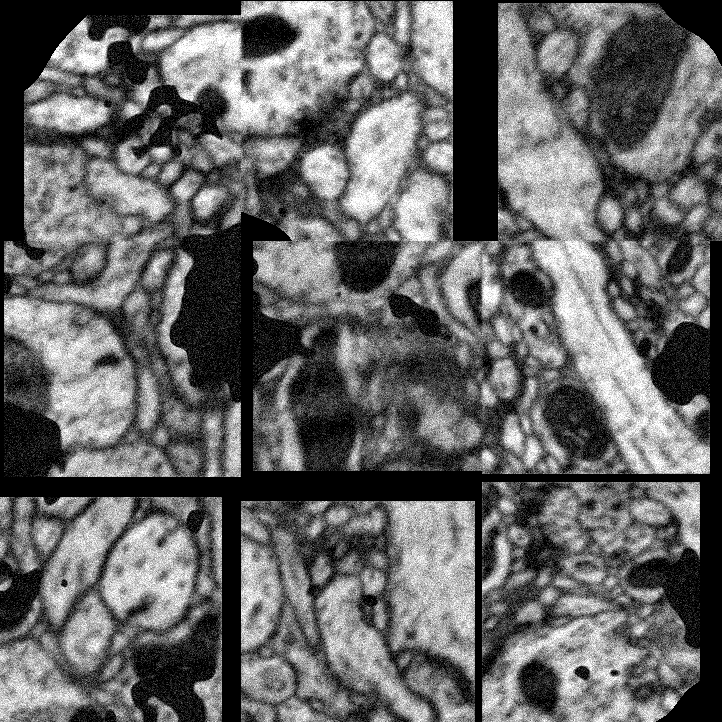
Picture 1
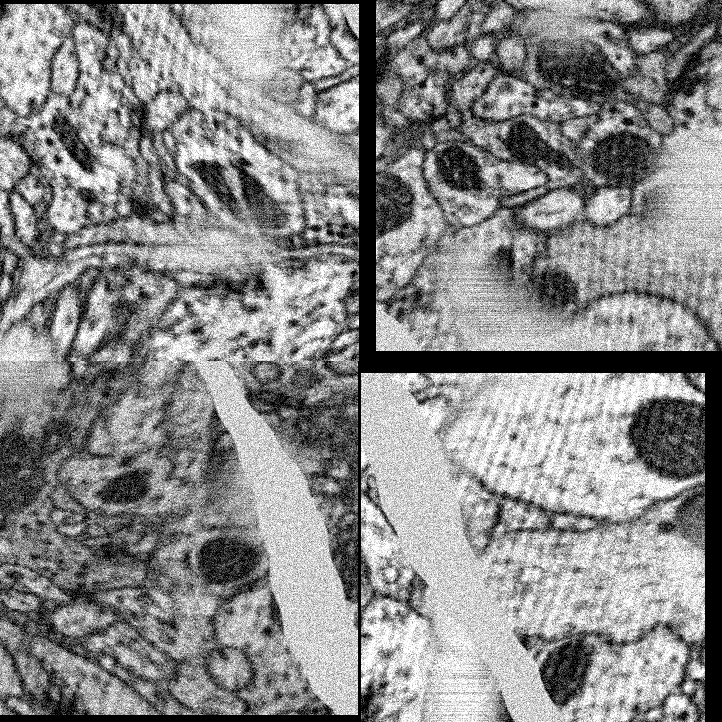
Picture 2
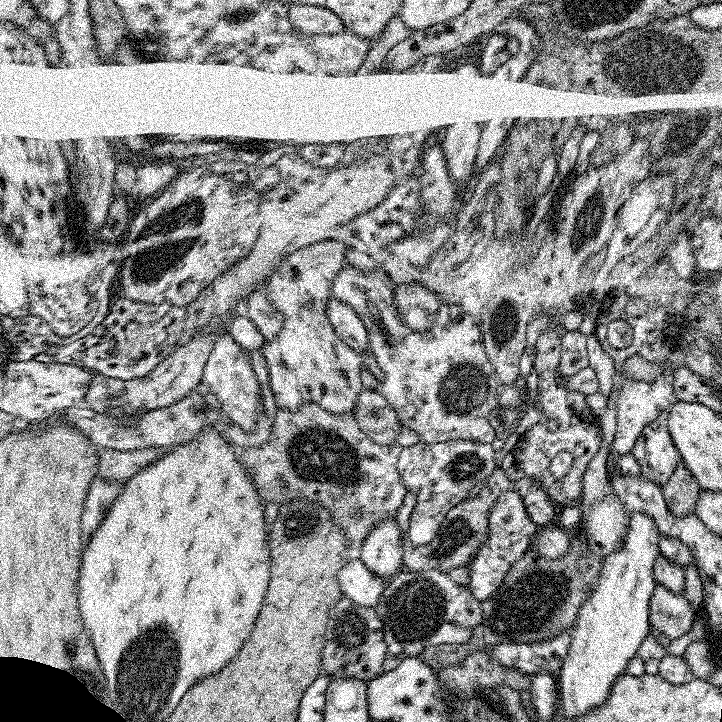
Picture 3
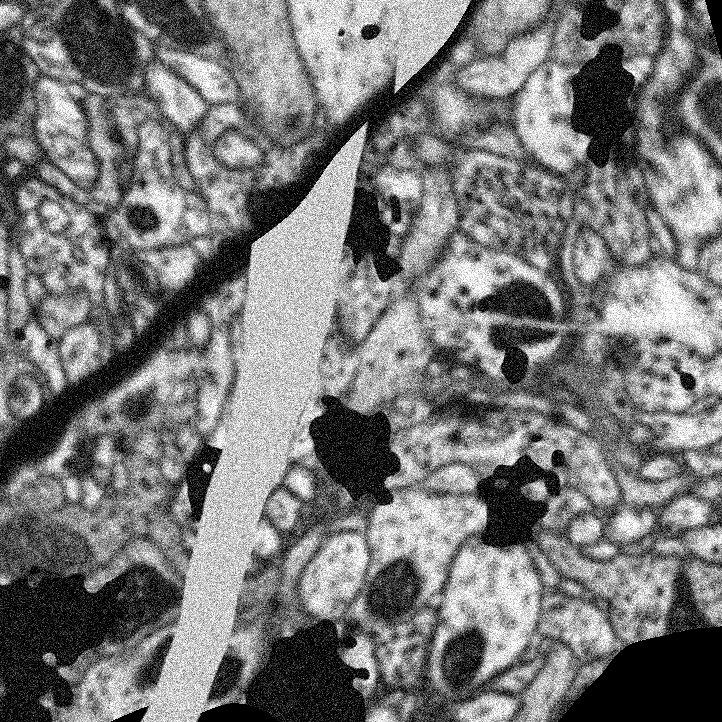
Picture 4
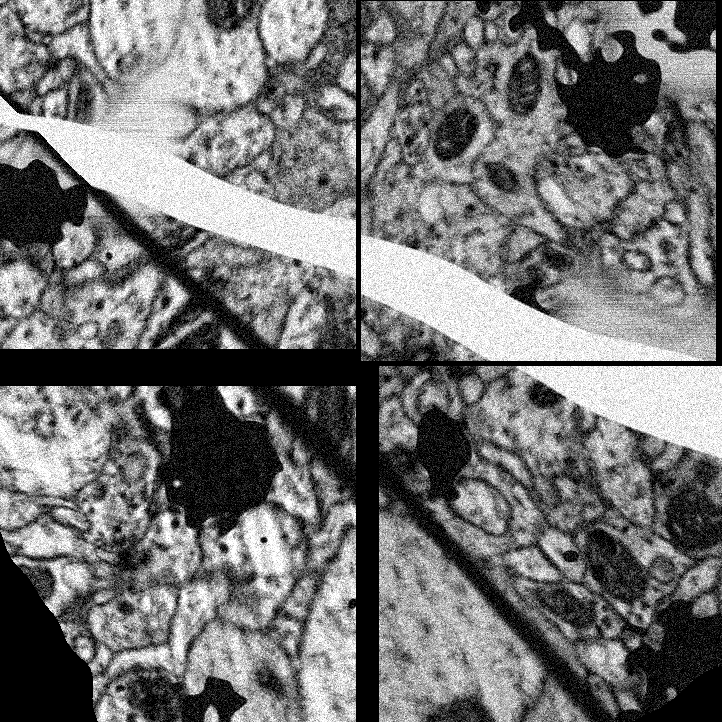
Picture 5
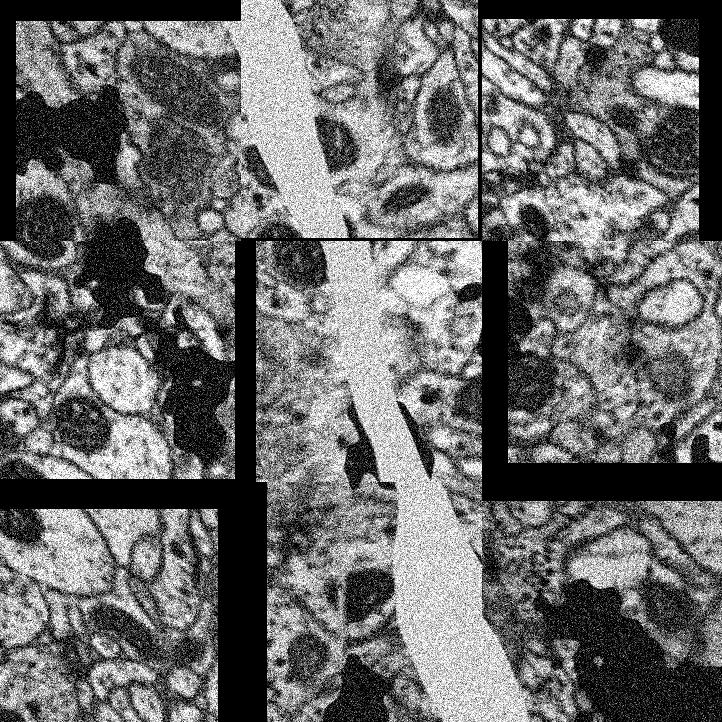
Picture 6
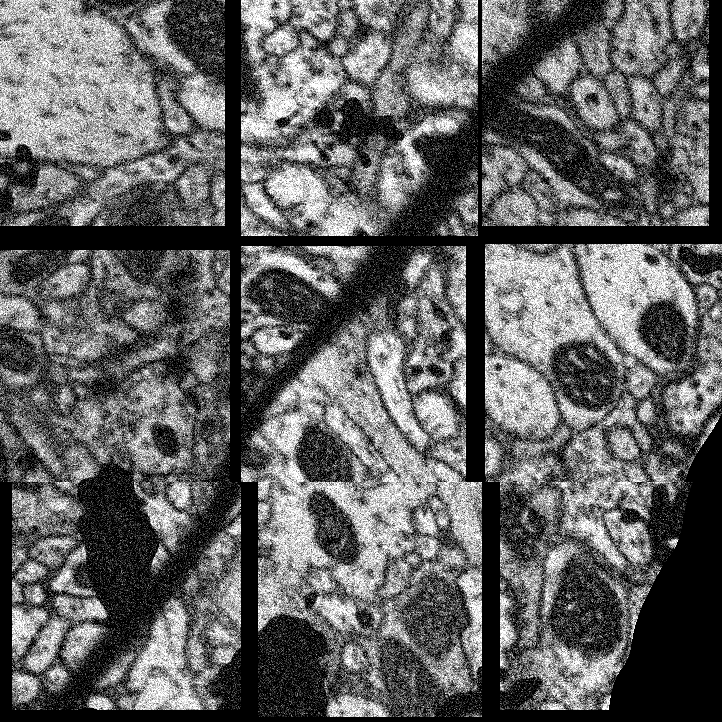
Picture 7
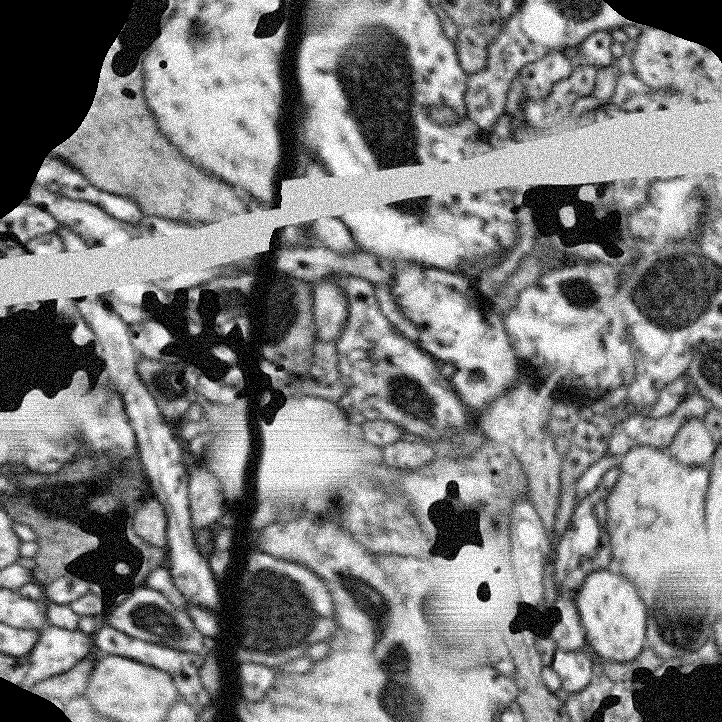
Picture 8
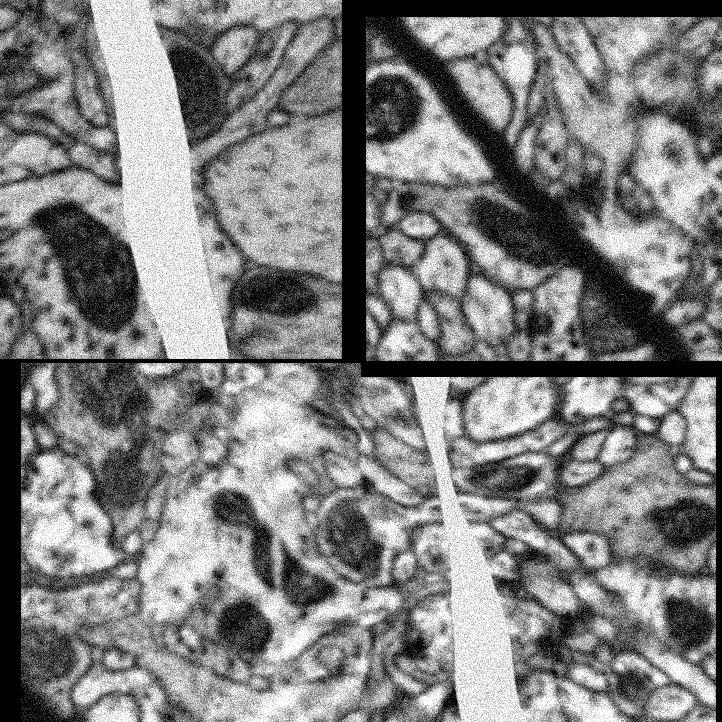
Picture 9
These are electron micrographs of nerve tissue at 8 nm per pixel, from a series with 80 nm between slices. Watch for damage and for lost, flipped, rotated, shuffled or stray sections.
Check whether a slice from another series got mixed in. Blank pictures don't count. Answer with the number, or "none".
1

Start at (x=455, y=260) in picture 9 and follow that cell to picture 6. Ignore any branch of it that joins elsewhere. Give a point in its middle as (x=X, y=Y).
(x=148, y=706)

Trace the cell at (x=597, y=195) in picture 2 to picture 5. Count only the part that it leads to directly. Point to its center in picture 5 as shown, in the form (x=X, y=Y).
(x=531, y=564)

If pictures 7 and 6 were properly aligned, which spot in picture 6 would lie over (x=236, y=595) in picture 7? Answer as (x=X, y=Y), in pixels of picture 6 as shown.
(x=389, y=27)

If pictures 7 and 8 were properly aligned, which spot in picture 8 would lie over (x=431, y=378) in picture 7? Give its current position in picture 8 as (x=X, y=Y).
(x=568, y=587)

